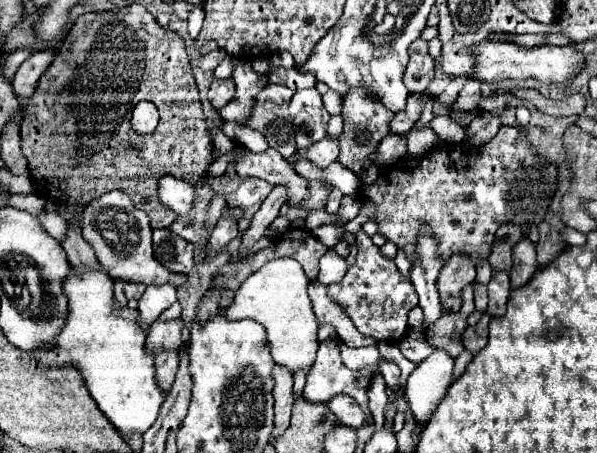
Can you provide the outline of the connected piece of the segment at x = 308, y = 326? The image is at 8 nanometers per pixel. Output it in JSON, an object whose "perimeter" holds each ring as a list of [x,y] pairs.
{"perimeter":[[[273,259],[255,271],[241,283],[233,303],[223,311],[227,321],[253,319],[267,331],[267,341],[275,363],[289,367],[291,371],[307,369],[315,363],[317,341],[317,319],[311,309],[307,295],[309,279],[295,259]]]}

